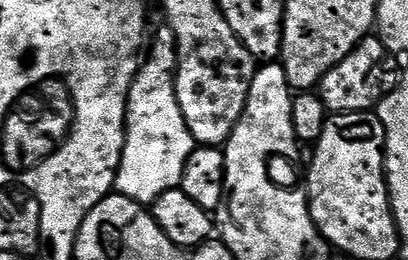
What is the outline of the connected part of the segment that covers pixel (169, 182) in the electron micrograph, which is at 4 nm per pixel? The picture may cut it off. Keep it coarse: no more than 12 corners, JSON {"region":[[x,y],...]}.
{"region":[[160,26],[128,95],[115,191],[150,206],[179,188],[196,139]]}

